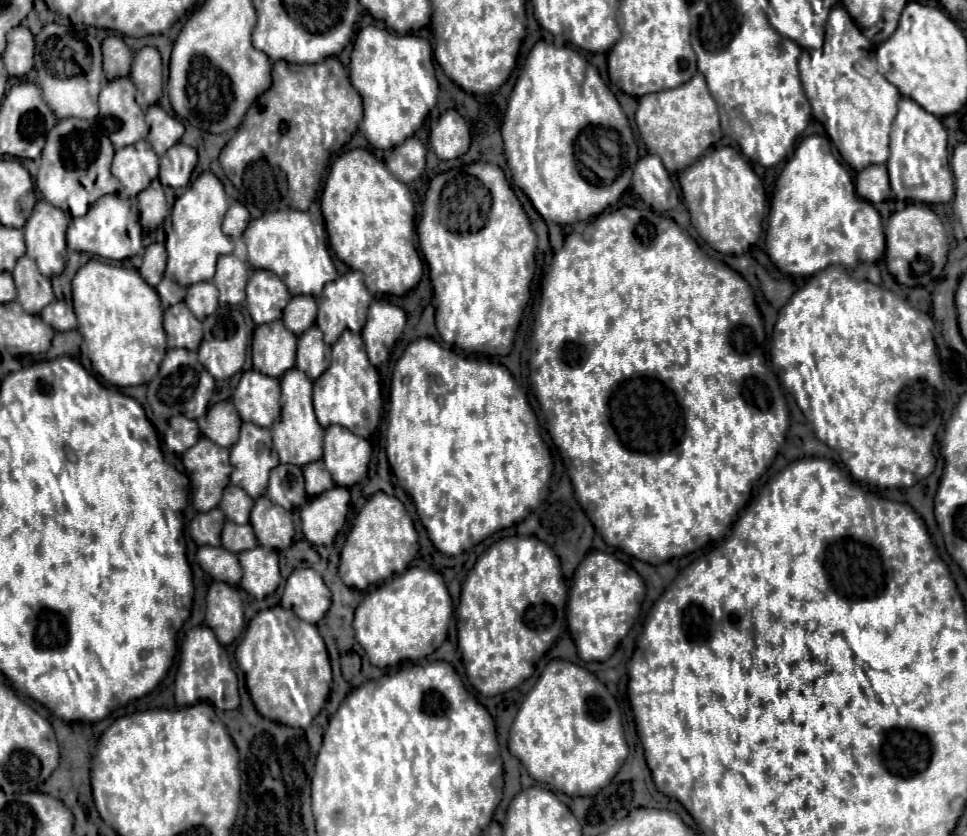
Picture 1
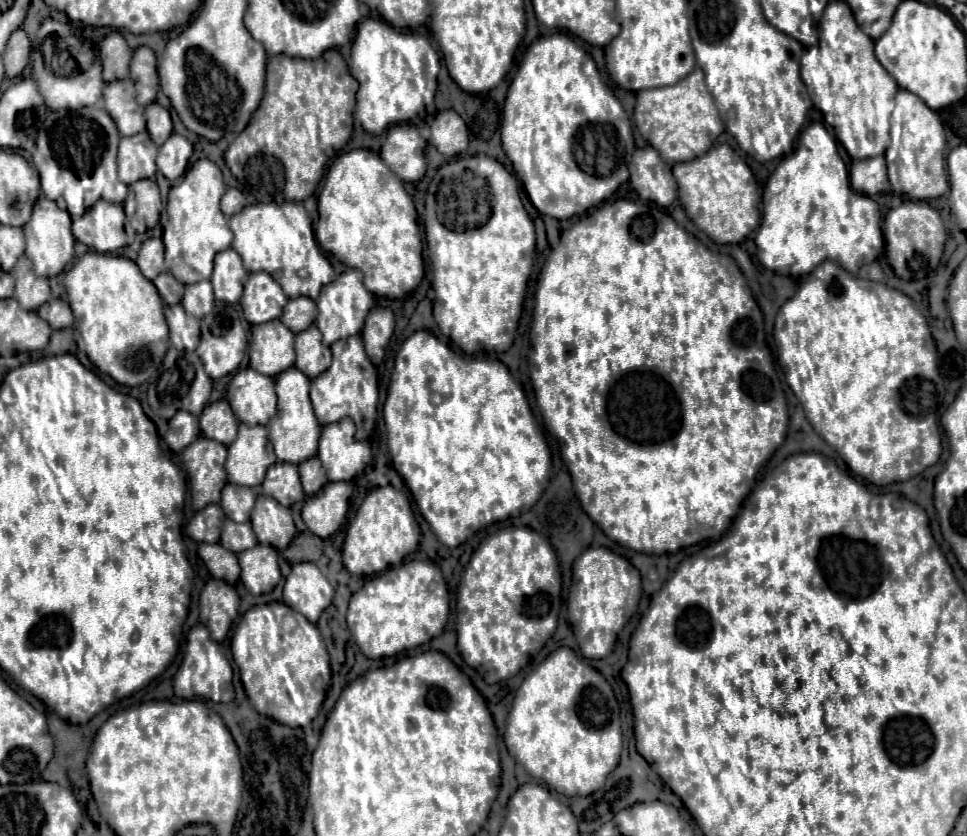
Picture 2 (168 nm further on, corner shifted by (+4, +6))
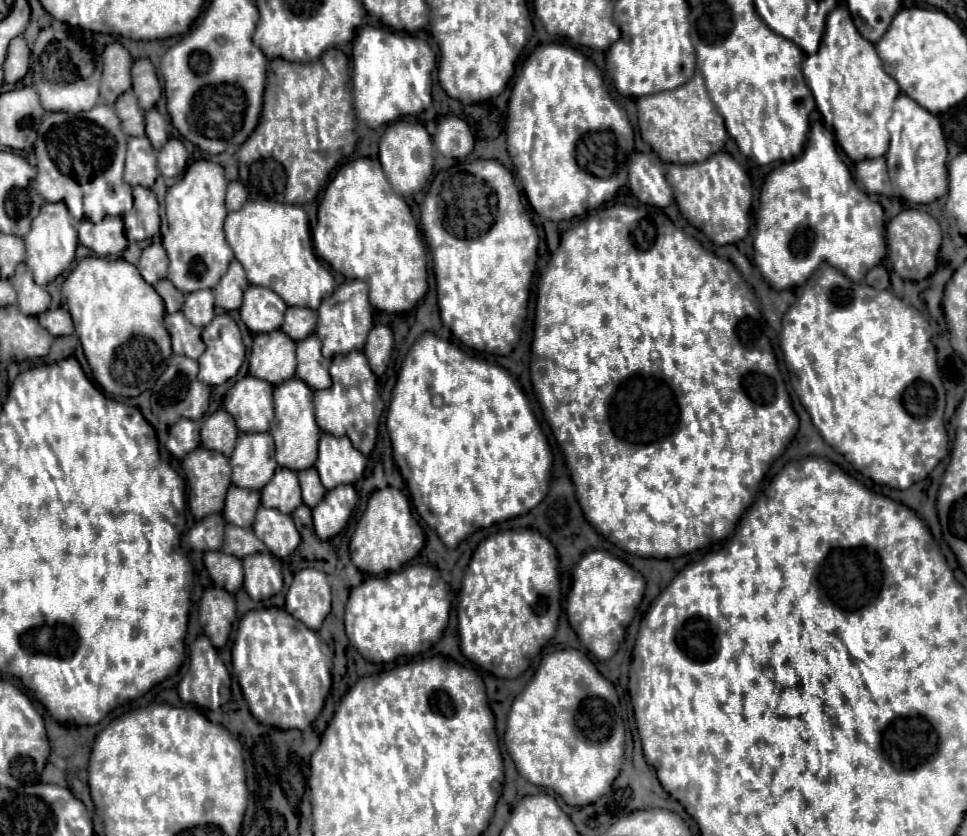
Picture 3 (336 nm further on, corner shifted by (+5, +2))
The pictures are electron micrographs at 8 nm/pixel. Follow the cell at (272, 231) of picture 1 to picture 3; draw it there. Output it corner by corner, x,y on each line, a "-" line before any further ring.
273,200
247,202
241,210
227,214
225,236
235,258
247,272
247,280
275,290
287,306
307,306
317,310
319,302
335,288
331,272
313,252
307,214
301,206
279,204

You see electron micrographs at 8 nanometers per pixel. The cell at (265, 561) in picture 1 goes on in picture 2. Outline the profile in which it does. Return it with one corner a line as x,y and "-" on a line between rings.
254,546
252,550
244,550
238,554
242,568
242,582
248,592
254,596
274,590
280,582
278,568
278,550
272,546

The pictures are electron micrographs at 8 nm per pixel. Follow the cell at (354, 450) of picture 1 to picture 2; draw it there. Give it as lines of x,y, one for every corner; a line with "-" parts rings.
344,418
322,428
318,458
330,482
352,480
366,468
372,458
372,450
368,442
354,440
354,422
350,418

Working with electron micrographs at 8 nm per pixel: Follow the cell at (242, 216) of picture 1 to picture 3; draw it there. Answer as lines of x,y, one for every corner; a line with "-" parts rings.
231,182
227,186
227,198
225,198
227,212
239,210
239,206
243,206
245,202
247,202
247,190
245,190
243,182

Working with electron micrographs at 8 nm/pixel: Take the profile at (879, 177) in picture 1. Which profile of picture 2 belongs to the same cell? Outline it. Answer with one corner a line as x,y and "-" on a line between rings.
884,156
854,160
850,168
850,182
856,192
868,194
868,196
874,196
878,192
890,192

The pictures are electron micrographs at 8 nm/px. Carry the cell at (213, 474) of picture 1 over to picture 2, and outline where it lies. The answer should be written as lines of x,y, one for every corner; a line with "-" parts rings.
200,436
192,446
182,452
182,468
190,480
192,508
202,510
204,506
220,500
220,490
226,484
226,446

